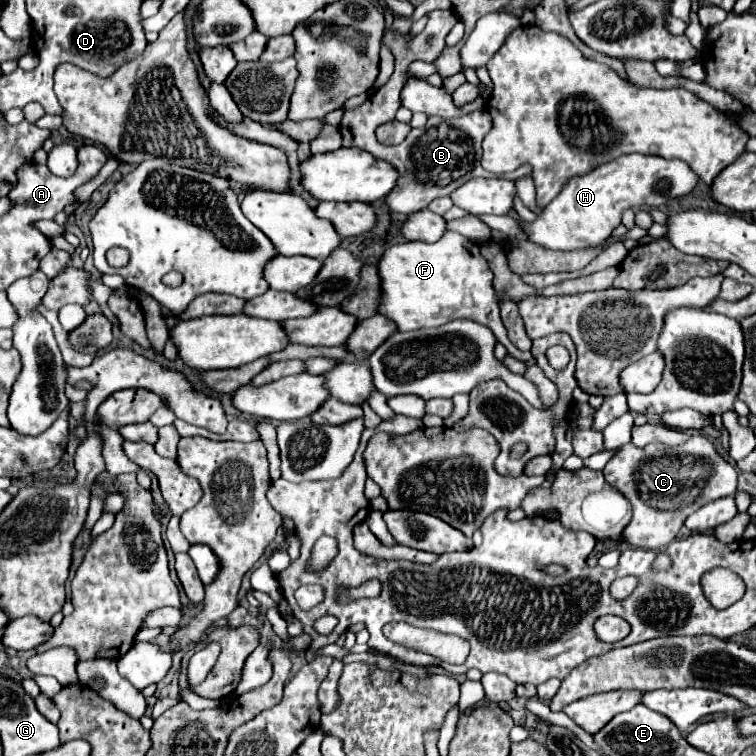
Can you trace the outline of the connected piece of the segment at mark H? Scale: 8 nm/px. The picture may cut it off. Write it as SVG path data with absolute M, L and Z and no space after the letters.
M631 153L631 155L621 155L621 157L617 157L605 165L599 165L585 175L577 175L577 177L569 179L569 183L565 183L561 193L545 207L545 211L541 211L537 215L535 221L525 221L515 209L513 209L513 215L509 215L509 217L519 223L521 231L527 235L527 239L531 243L541 245L543 249L579 251L579 249L601 245L613 233L613 229L619 227L621 213L625 209L645 207L645 205L647 207L661 207L673 197L683 197L683 195L691 193L695 183L697 183L697 175L689 169L687 163L683 163L679 159L663 159L663 157L655 157L655 155Z

